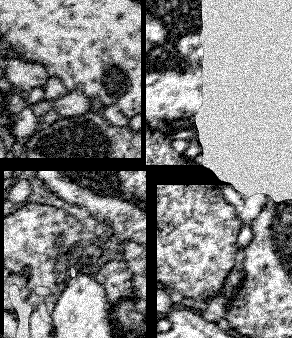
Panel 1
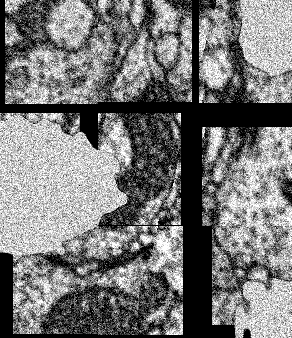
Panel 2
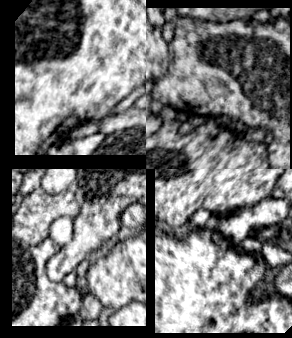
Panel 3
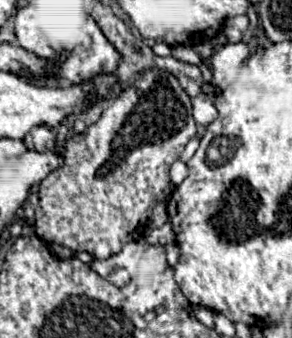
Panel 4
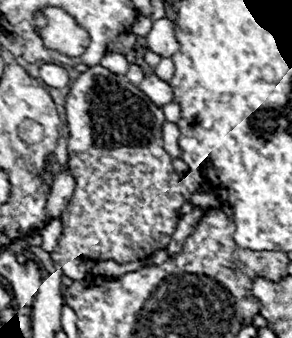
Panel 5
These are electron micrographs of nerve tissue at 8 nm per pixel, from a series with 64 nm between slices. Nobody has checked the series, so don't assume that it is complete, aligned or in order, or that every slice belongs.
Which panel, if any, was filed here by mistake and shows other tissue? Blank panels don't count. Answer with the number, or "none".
none

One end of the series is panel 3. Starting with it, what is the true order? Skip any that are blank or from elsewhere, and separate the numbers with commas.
3, 2, 5, 1, 4

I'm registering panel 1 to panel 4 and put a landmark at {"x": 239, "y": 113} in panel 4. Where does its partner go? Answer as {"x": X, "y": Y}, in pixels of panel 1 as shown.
{"x": 81, "y": 64}

